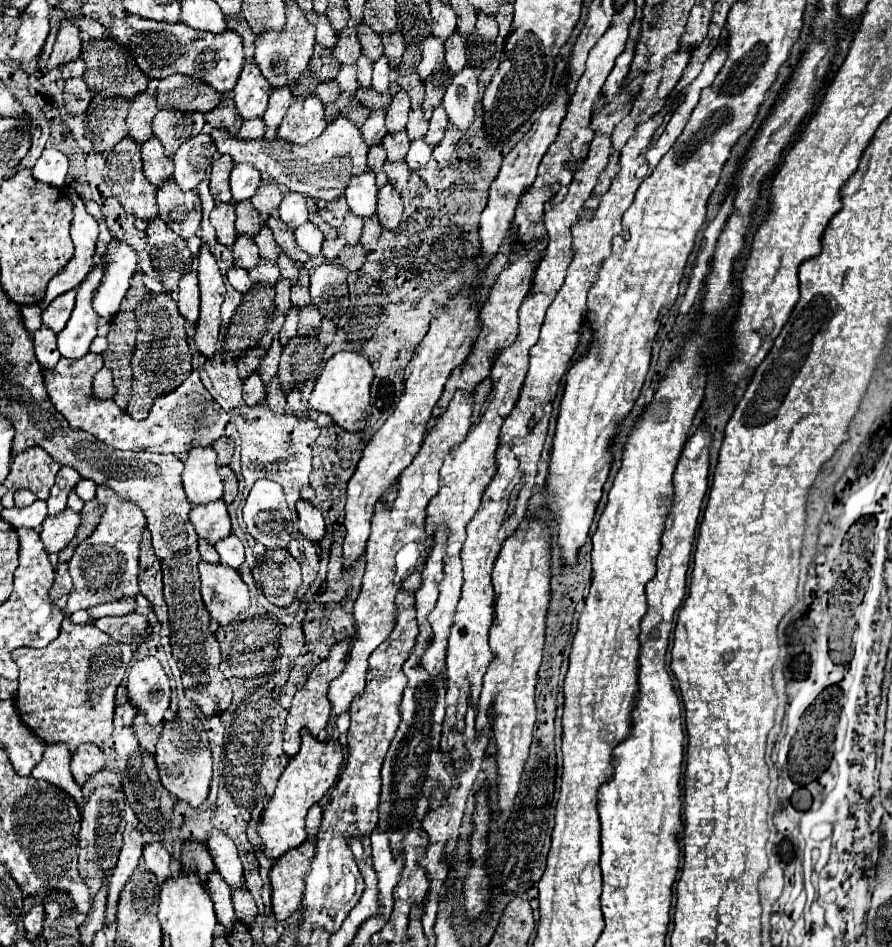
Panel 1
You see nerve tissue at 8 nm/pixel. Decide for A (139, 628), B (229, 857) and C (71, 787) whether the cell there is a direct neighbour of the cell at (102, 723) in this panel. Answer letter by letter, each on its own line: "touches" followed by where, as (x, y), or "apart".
A: touches (111, 636)
B: apart
C: touches (60, 742)

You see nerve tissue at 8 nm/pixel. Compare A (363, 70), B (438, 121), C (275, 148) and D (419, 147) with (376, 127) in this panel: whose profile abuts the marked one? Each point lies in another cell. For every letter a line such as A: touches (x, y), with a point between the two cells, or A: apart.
A: apart
B: apart
C: touches (363, 138)
D: apart

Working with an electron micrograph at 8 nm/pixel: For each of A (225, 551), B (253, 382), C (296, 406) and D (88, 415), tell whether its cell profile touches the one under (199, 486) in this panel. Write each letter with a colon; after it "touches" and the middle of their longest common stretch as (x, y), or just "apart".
A: apart
B: apart
C: apart
D: touches (199, 446)

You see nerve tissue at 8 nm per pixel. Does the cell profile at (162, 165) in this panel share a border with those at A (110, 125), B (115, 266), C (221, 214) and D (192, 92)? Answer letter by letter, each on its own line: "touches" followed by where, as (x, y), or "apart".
A: apart
B: apart
C: apart
D: apart

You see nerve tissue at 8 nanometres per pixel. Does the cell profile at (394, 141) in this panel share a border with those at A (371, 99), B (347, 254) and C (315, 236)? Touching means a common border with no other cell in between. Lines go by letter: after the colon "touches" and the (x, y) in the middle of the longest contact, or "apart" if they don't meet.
A: apart
B: apart
C: apart

